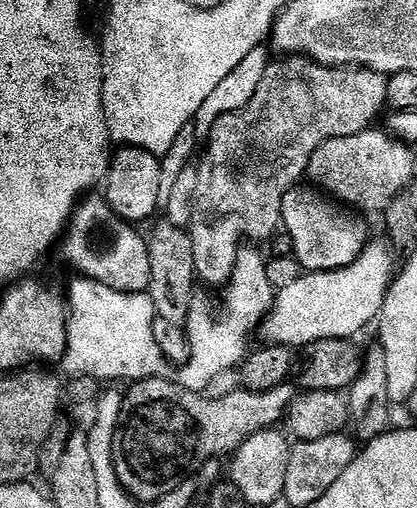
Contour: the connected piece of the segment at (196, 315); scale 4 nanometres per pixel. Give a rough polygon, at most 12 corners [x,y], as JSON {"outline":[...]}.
{"outline":[[240,249],[214,322],[192,309],[191,380],[245,356],[243,337],[275,302],[268,259]]}

